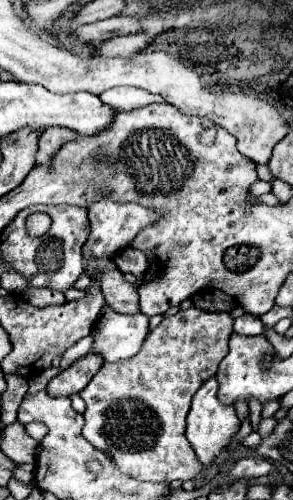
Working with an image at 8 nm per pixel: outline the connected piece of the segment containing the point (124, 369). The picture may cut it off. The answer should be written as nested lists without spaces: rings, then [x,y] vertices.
[[[189,308],[189,310],[179,310],[175,316],[169,316],[165,318],[155,330],[151,330],[147,334],[147,340],[143,342],[141,350],[133,356],[133,358],[127,358],[123,360],[121,364],[103,364],[101,370],[93,376],[93,380],[79,392],[81,398],[85,400],[87,408],[85,408],[85,426],[83,426],[83,436],[97,448],[101,450],[103,454],[107,454],[111,460],[115,460],[117,468],[131,476],[131,478],[137,478],[137,480],[149,480],[149,482],[173,482],[173,480],[181,480],[181,482],[187,482],[187,480],[193,480],[201,470],[203,466],[199,466],[199,460],[195,458],[195,452],[189,444],[189,440],[185,438],[185,418],[187,418],[187,412],[189,412],[189,406],[191,406],[191,400],[193,400],[193,394],[201,388],[203,380],[211,378],[215,372],[217,372],[217,366],[219,362],[227,356],[229,352],[229,346],[227,346],[227,340],[233,332],[233,318],[229,312],[205,312],[201,308]]]

